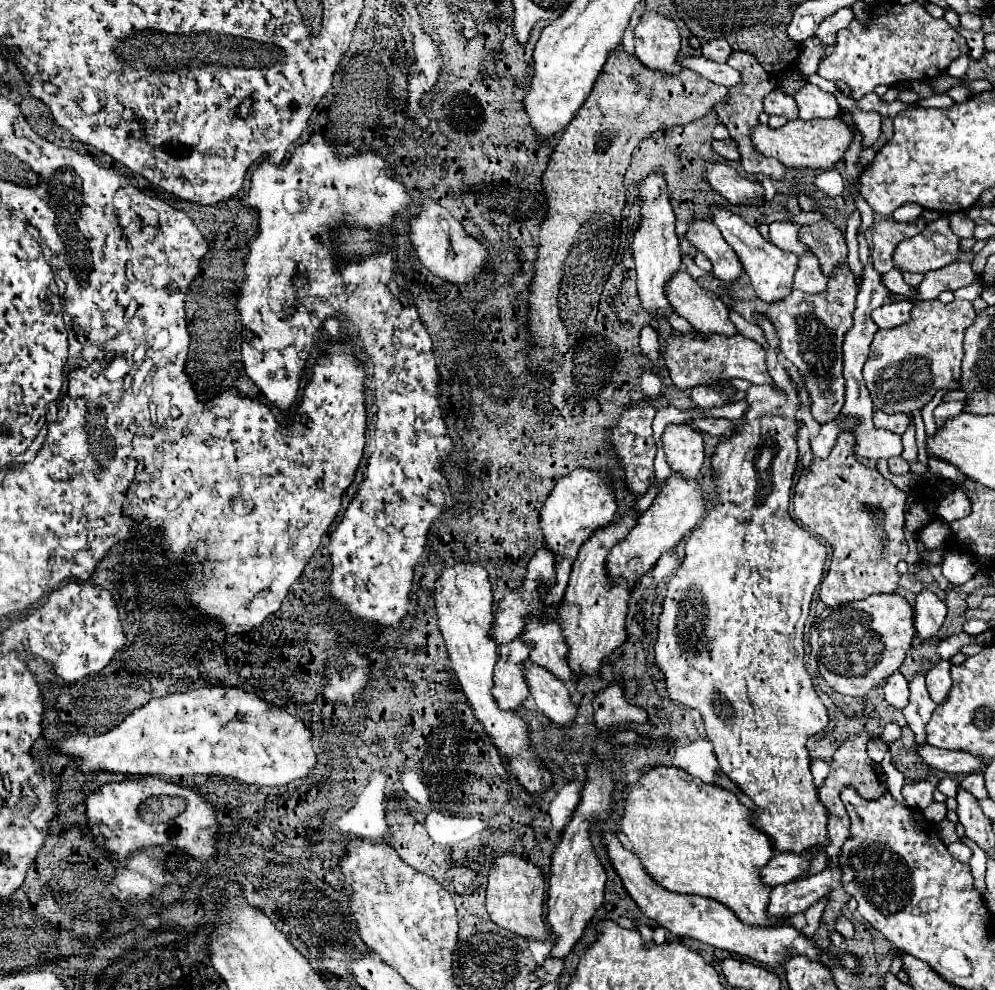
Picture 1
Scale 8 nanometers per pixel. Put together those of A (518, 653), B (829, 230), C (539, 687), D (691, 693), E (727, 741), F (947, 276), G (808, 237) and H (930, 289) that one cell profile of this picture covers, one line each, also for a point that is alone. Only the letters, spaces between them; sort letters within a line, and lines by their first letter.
A
B G
C
D E
F H

